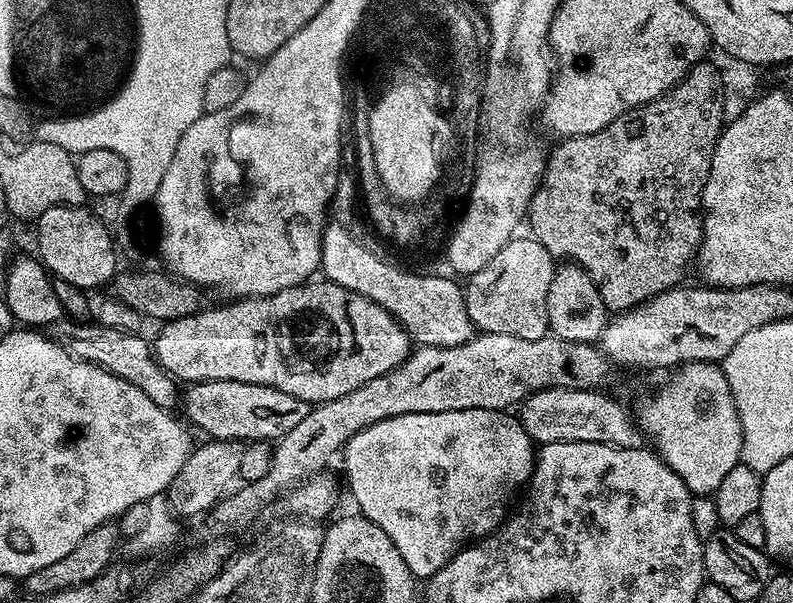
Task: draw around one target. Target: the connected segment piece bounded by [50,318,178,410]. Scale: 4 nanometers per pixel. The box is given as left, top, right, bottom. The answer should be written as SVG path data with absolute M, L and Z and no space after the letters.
M65 318L51 325L50 335L75 360L96 364L99 368L105 368L110 374L126 378L126 382L138 386L138 390L142 390L142 394L146 394L146 398L150 398L154 406L162 406L169 410L175 409L175 404L177 407L177 381L173 380L168 371L157 362L153 345L149 341L147 344L140 334L126 330L110 330L110 326L102 326L95 322L77 322Z

